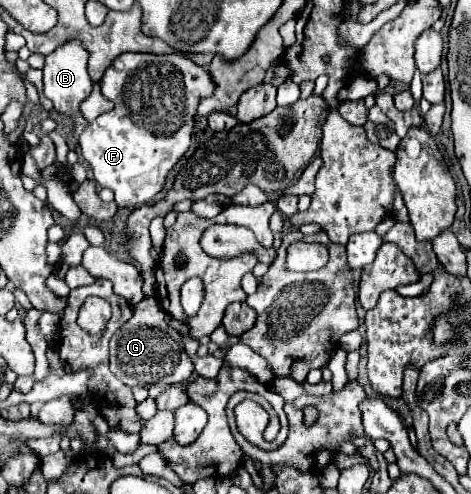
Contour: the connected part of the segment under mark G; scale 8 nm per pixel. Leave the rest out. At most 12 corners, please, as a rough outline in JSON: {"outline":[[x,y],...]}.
{"outline":[[144,298],[110,338],[126,386],[182,386],[194,374],[180,332]]}

